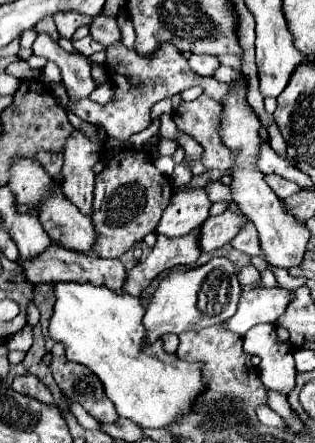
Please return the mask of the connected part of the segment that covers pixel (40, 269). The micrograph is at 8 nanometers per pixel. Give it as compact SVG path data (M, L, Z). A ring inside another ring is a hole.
M55 243L45 249L45 253L33 257L33 259L19 259L17 261L25 273L25 279L37 287L49 281L77 281L77 283L93 283L93 285L105 285L115 293L123 293L123 281L125 281L125 267L119 259L101 259L101 257L89 257L77 251L61 249Z

